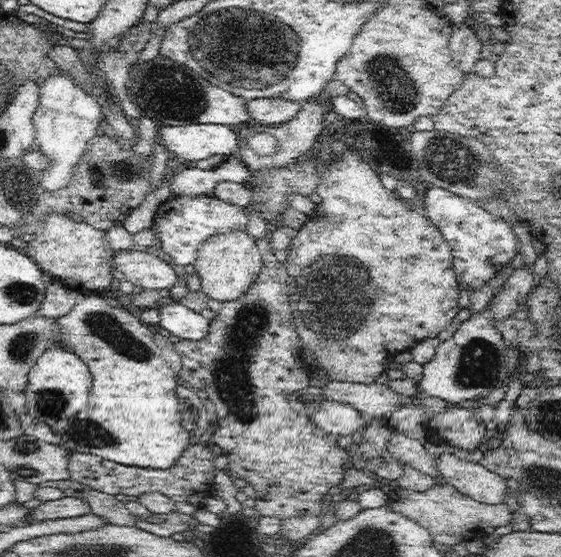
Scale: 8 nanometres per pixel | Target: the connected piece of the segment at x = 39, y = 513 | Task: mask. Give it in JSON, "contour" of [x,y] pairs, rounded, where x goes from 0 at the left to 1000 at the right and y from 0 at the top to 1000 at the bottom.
{"contour":[[[114,892],[103,898],[77,899],[77,905],[55,914],[53,935],[102,934],[107,930],[132,930],[146,923],[164,923],[153,898]]]}

